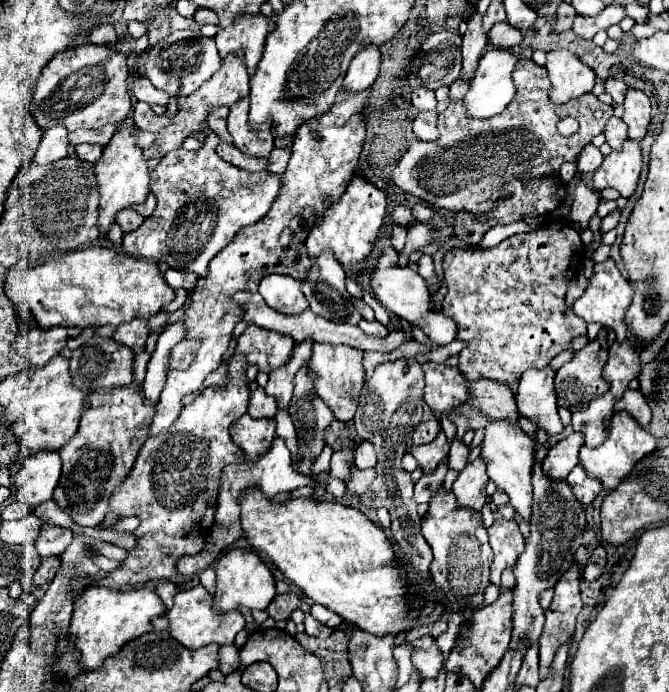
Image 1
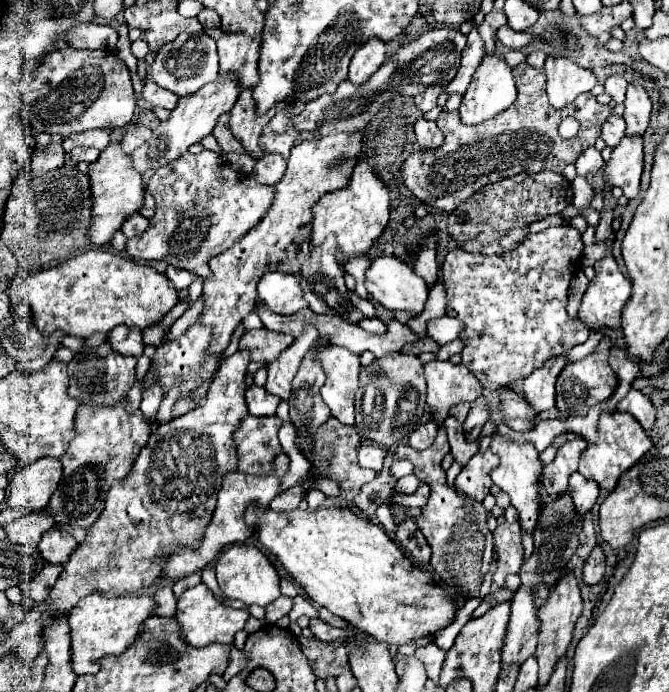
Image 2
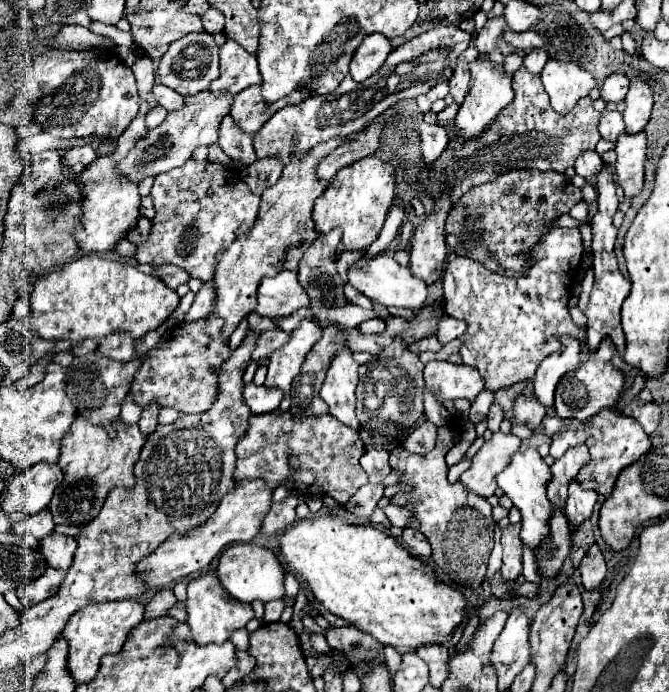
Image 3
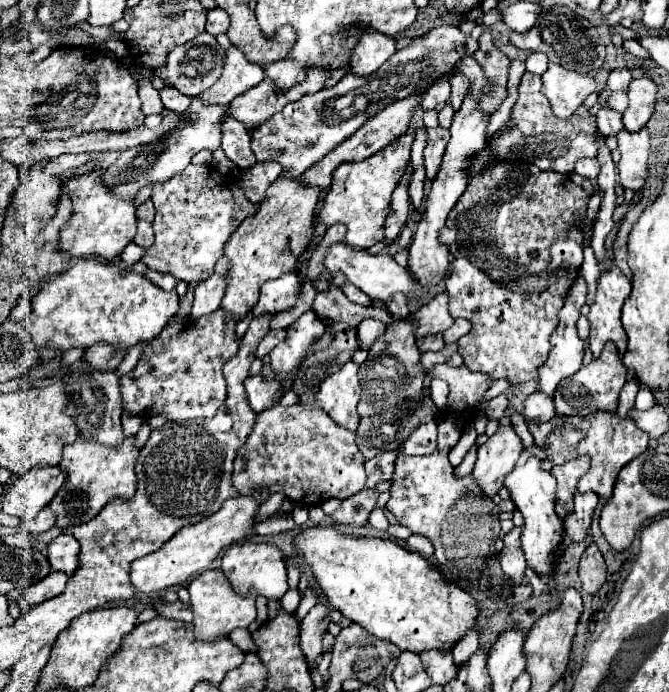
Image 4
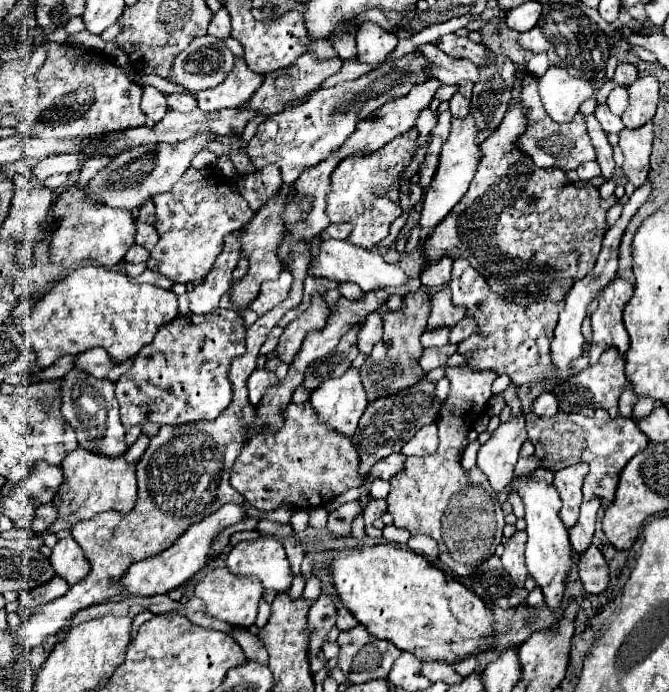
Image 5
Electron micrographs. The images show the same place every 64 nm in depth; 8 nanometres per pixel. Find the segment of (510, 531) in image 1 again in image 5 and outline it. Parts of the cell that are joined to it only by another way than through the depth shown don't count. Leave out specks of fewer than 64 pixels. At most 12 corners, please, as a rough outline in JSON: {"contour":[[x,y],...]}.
{"contour":[[516,530],[504,544],[502,566],[518,588],[528,578],[526,532]]}

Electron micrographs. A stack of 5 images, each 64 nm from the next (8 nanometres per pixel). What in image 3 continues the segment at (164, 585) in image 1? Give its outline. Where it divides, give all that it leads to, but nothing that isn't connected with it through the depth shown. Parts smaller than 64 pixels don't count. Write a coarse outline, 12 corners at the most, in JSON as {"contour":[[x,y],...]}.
{"contour":[[162,588],[148,602],[146,618],[168,616],[176,604],[172,588]]}

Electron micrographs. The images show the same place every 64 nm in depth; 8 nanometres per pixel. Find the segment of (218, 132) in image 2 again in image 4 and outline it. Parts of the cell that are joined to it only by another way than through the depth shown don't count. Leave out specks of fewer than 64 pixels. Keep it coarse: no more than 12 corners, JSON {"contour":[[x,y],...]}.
{"contour":[[228,116],[222,124],[222,150],[240,168],[256,158],[250,132]]}

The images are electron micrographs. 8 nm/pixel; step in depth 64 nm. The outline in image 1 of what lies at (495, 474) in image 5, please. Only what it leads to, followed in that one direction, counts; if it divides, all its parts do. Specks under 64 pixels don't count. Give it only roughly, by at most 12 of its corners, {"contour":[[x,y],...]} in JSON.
{"contour":[[468,464],[452,484],[458,508],[480,512],[488,496],[486,464]]}

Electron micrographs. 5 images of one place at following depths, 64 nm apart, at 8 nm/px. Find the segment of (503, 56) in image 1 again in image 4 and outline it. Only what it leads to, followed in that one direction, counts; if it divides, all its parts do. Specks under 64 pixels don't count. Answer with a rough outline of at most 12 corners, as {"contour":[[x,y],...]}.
{"contour":[[456,66],[470,92],[452,118],[452,138],[416,226],[408,268],[422,286],[446,278],[450,254],[438,236],[484,148],[484,70]]}

